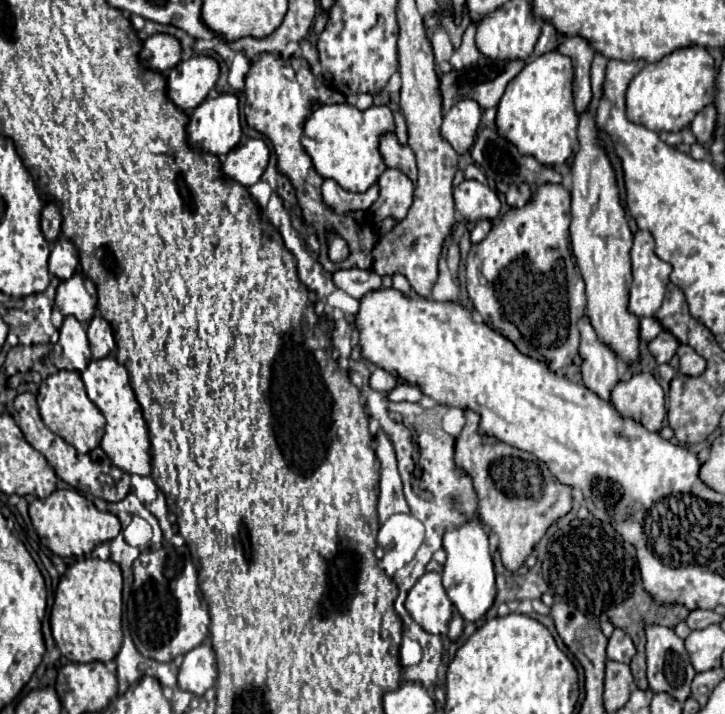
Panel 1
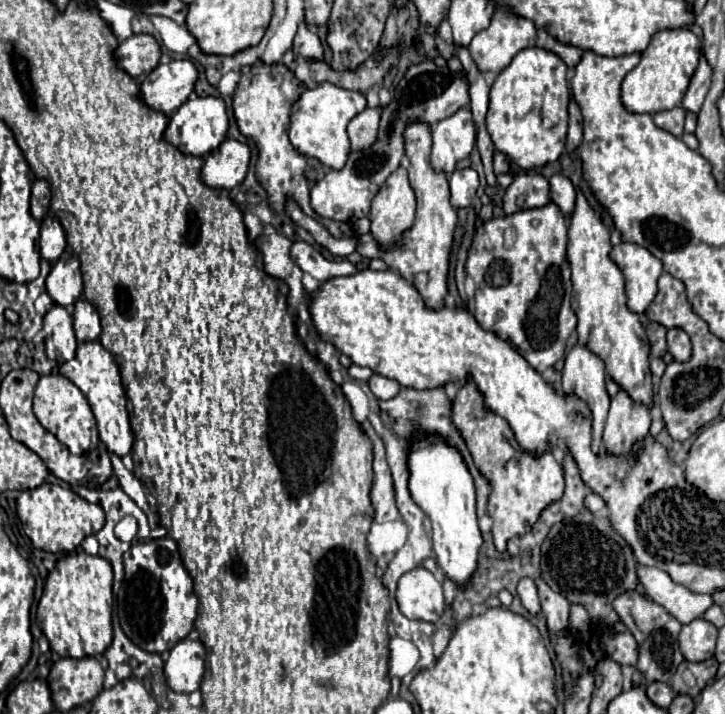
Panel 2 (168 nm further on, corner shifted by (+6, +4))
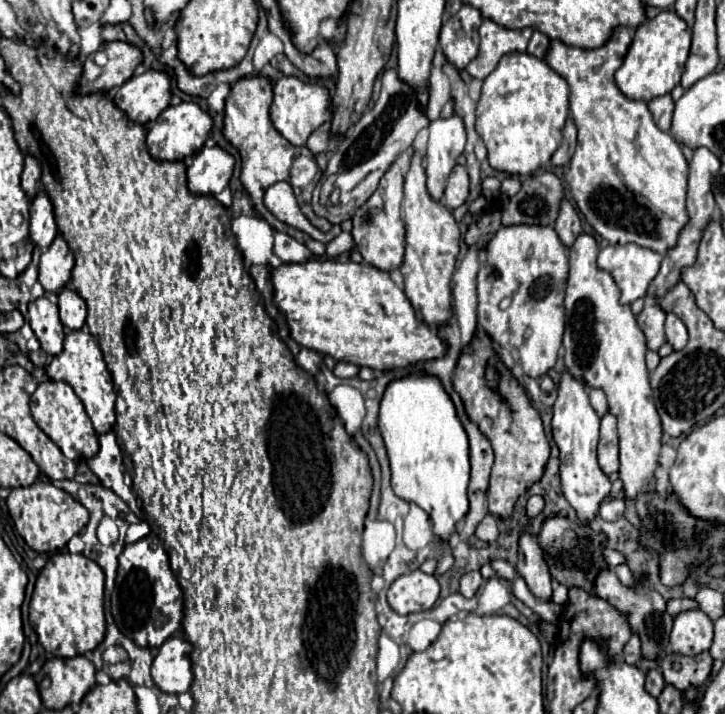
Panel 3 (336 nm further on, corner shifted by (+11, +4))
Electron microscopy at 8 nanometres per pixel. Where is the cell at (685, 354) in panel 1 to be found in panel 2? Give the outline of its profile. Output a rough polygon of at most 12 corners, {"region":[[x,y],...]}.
{"region":[[668,330],[668,352],[676,362],[692,356],[688,334]]}

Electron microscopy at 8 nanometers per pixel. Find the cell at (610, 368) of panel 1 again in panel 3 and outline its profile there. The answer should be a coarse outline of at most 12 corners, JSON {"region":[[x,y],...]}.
{"region":[[563,372],[553,406],[561,490],[591,522],[611,482],[597,464],[599,416]]}

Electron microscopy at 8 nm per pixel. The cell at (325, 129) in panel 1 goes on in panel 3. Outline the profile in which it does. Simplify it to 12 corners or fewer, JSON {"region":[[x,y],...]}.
{"region":[[283,76],[271,122],[293,146],[331,120],[329,92]]}

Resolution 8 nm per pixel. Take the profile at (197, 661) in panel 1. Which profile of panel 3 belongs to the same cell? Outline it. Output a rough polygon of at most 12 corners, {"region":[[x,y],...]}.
{"region":[[167,638],[151,676],[167,694],[189,692],[189,642]]}

